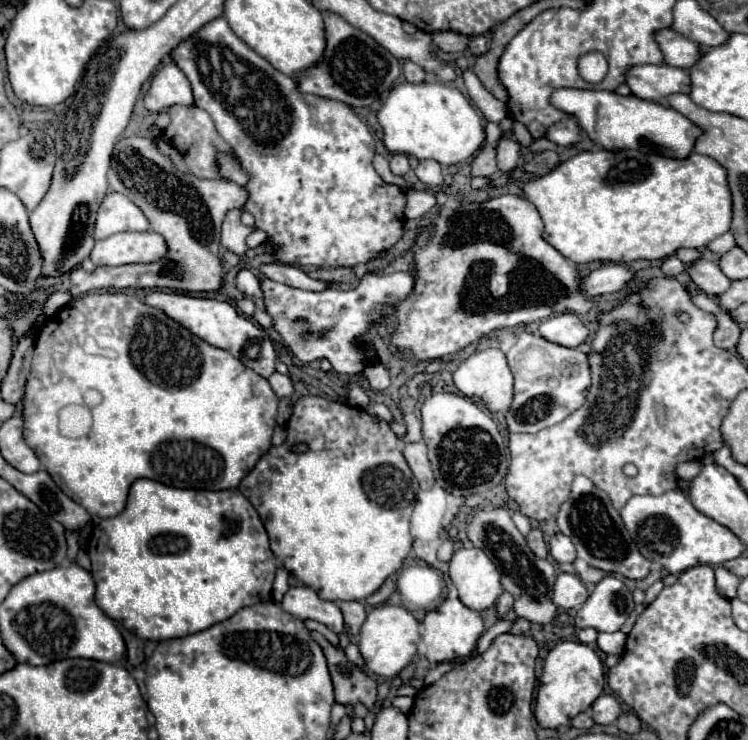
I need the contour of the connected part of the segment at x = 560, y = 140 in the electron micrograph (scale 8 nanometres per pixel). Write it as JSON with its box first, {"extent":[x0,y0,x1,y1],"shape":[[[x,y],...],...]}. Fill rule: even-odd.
{"extent":[547,116,583,146],"shape":[[[565,116],[563,120],[559,120],[557,124],[553,124],[547,132],[547,138],[553,140],[555,144],[559,146],[571,146],[571,144],[577,144],[583,136],[583,130],[581,126],[577,124],[575,118],[569,118]]]}

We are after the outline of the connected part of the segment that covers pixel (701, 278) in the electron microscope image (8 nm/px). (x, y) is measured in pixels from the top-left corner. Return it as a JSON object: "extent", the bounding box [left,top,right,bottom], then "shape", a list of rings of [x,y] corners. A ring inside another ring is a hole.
{"extent":[687,260,731,298],"shape":[[[697,260],[691,266],[687,266],[687,272],[691,276],[691,280],[709,296],[717,298],[717,294],[723,294],[729,286],[731,280],[725,278],[725,274],[721,272],[721,268],[715,262],[709,260]]]}

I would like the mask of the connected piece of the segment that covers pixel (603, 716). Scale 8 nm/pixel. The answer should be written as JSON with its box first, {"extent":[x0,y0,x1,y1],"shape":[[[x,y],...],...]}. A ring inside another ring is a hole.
{"extent":[591,694,621,724],"shape":[[[601,694],[591,706],[591,714],[597,724],[613,724],[621,712],[621,704],[613,694]]]}

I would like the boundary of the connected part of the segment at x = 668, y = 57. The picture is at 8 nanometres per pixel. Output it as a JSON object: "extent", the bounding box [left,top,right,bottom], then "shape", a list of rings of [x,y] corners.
{"extent":[657,30,701,70],"shape":[[[659,30],[657,32],[657,42],[661,46],[661,52],[665,54],[665,62],[669,66],[677,66],[683,70],[689,70],[693,62],[697,62],[697,50],[701,46],[683,34],[677,34],[675,30]]]}

